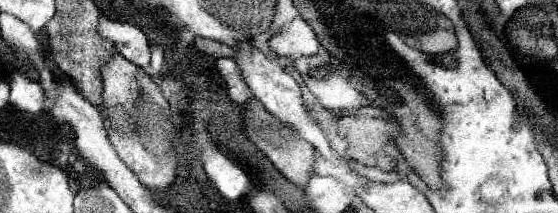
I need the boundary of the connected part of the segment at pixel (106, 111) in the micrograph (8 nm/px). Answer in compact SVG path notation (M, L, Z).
M119 53L103 67L103 109L101 117L119 159L151 191L167 189L177 175L177 157L173 147L171 109L161 95L159 85L141 67L131 65Z

